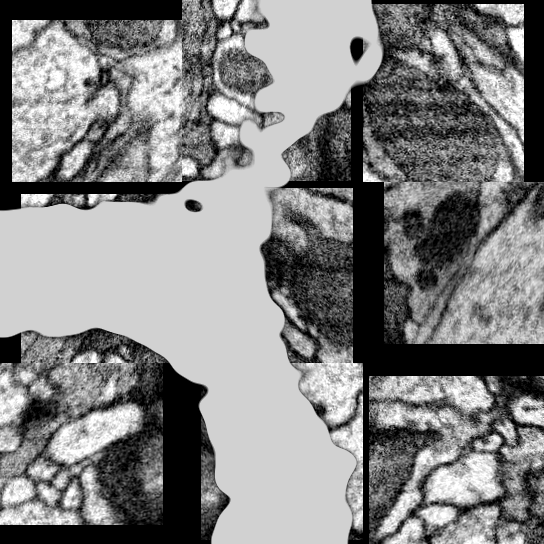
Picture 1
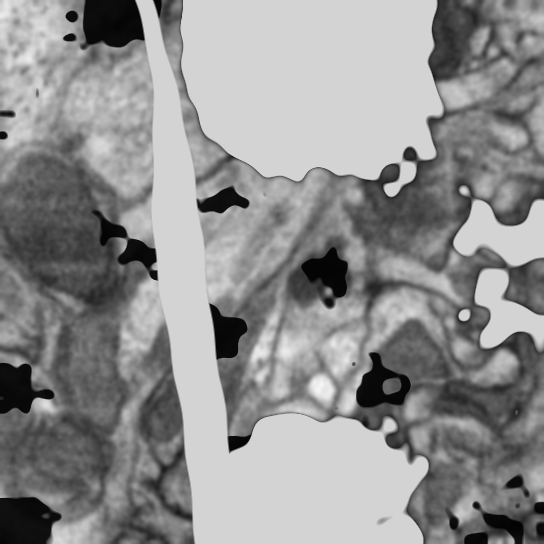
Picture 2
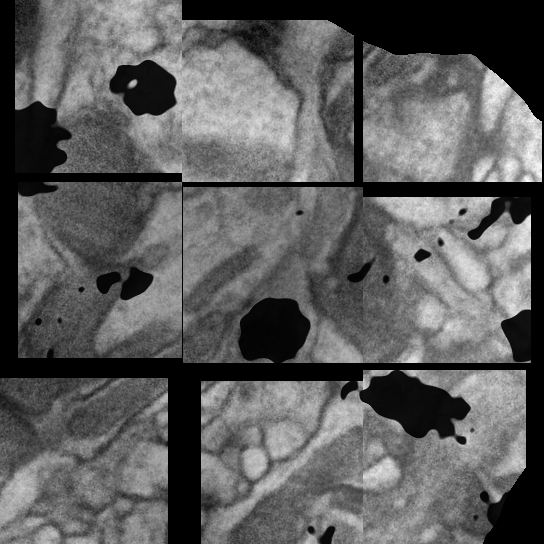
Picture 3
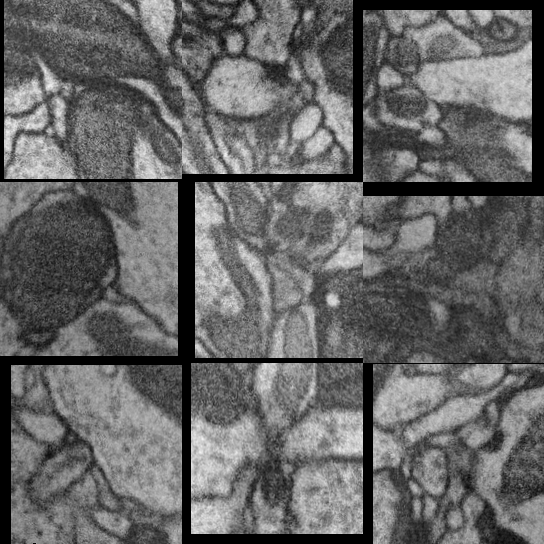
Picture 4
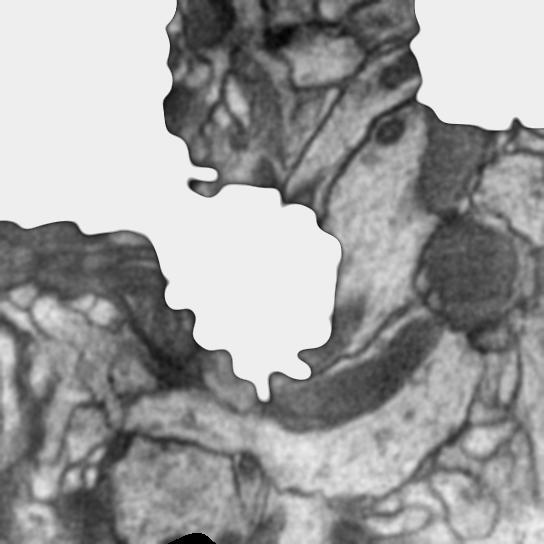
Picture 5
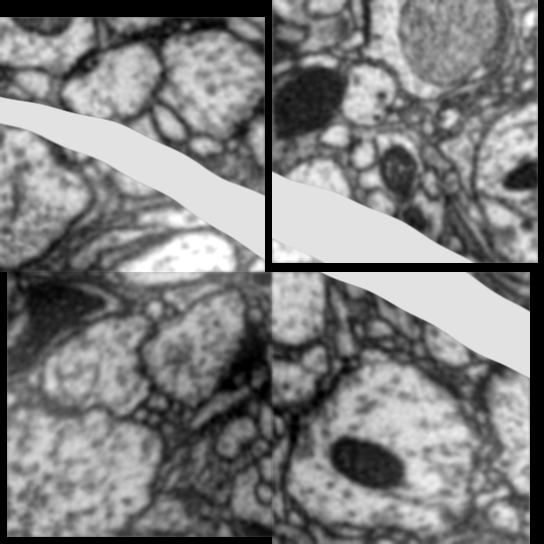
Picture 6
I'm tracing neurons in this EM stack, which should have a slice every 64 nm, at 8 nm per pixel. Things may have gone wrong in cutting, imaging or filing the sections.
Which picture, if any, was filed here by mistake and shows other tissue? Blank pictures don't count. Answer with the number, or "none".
6

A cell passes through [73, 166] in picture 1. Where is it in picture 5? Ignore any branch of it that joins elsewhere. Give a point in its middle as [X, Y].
[472, 519]

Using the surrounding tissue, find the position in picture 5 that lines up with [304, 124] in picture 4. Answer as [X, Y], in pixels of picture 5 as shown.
[239, 96]

